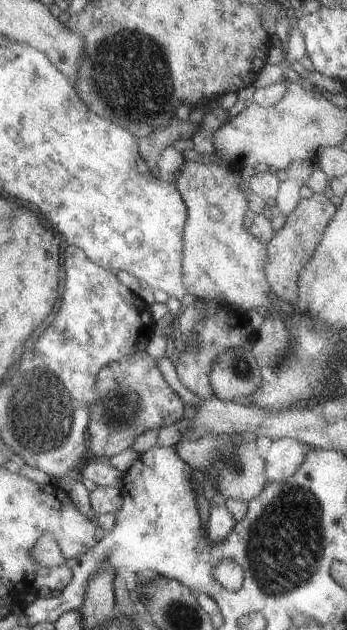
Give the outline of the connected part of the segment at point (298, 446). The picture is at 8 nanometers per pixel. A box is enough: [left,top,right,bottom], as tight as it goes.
[263,438,310,484]

